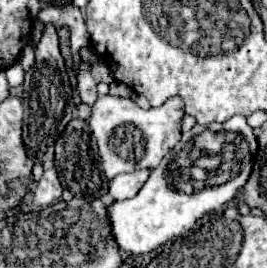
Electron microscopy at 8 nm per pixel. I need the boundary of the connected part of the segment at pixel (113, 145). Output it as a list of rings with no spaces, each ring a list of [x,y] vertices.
[[[102,96],[92,106],[88,126],[98,142],[98,156],[102,162],[102,172],[108,180],[122,172],[136,172],[140,168],[154,170],[160,160],[178,144],[180,128],[184,116],[184,102],[180,96],[168,98],[160,108],[140,108],[130,98]]]

